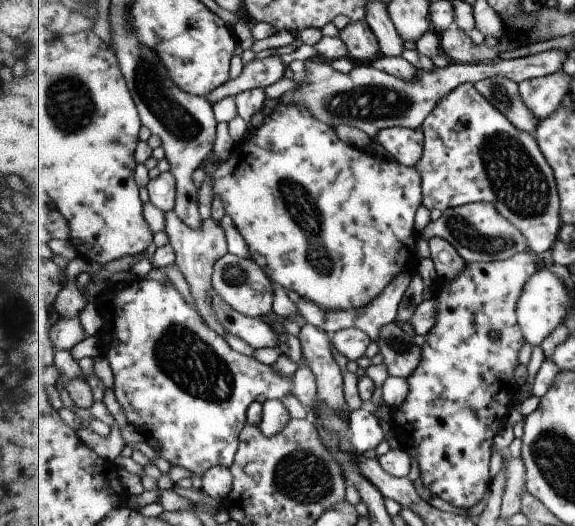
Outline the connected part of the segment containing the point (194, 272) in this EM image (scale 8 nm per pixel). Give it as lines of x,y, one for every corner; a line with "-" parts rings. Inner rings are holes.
171,211
167,214
165,233
176,252
177,260
175,263
189,286
197,312
210,328
223,338
226,338
230,332
226,329
226,326
220,323
217,313
213,308
213,296
211,295
213,292
213,271
215,270
215,265
224,256
229,254
227,237
221,222
213,220
210,217
203,222
203,226
200,229
194,229
186,224
186,222
183,222
175,211

